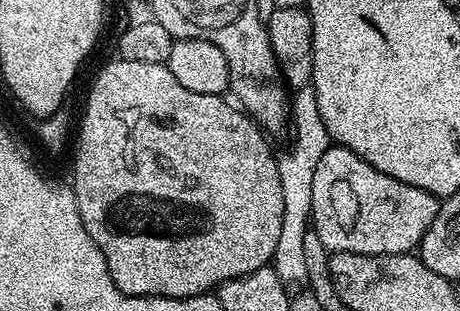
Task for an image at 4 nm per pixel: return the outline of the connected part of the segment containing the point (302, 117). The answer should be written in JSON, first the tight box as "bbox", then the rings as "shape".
{"bbox":[270,87,330,290],"shape":[[[300,87],[295,90],[290,101],[290,134],[292,142],[288,145],[288,153],[280,153],[278,157],[278,179],[282,179],[282,232],[278,234],[278,247],[274,247],[274,255],[270,262],[278,279],[289,290],[307,286],[306,258],[303,245],[312,223],[312,192],[314,191],[314,170],[318,167],[318,159],[326,155],[330,148],[330,138],[326,123],[322,123],[322,115],[318,115],[318,99],[311,87]]]}

